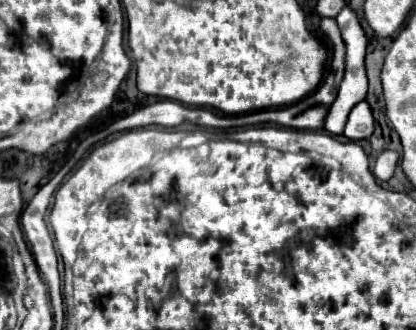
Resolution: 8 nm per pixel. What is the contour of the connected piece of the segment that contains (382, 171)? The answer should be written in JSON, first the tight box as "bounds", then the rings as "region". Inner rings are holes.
{"bounds":[374,151,398,181],"region":[[[384,151],[378,155],[376,165],[374,165],[374,177],[378,177],[380,181],[388,181],[398,165],[398,153],[396,151]]]}

